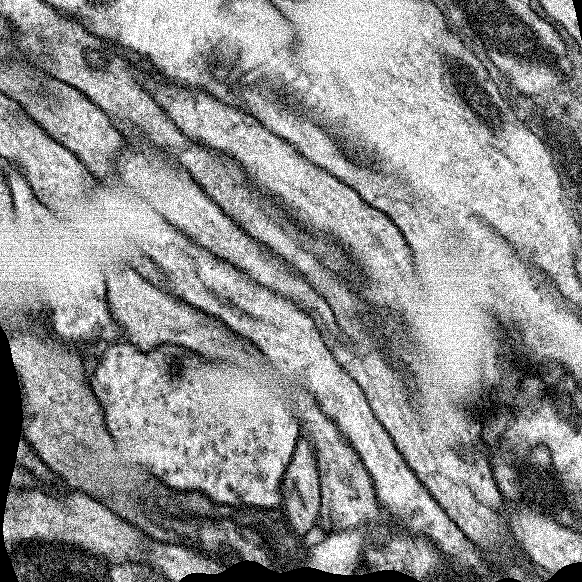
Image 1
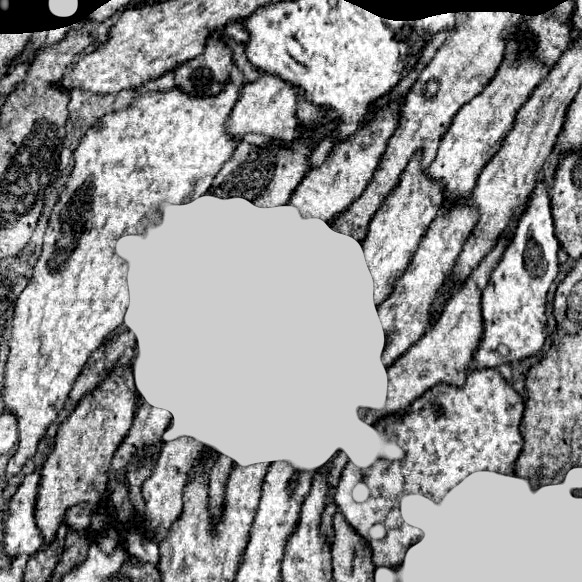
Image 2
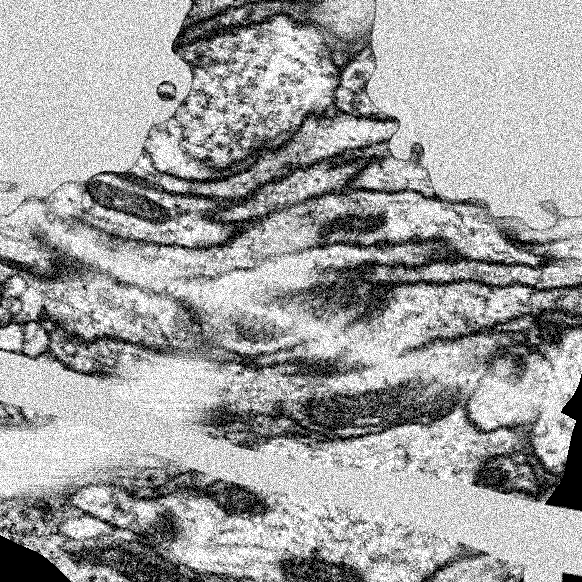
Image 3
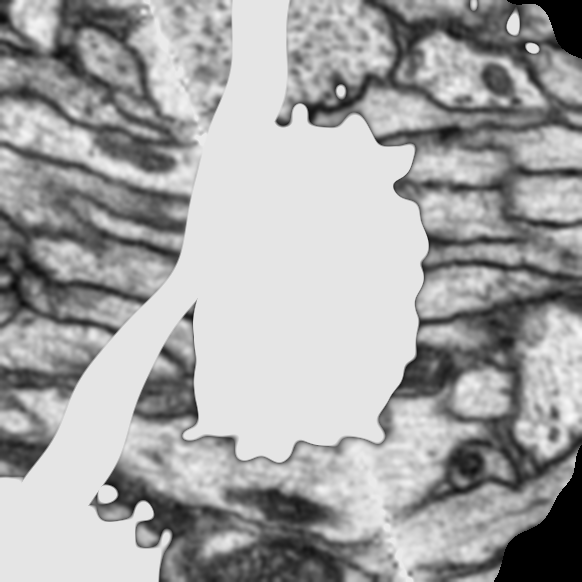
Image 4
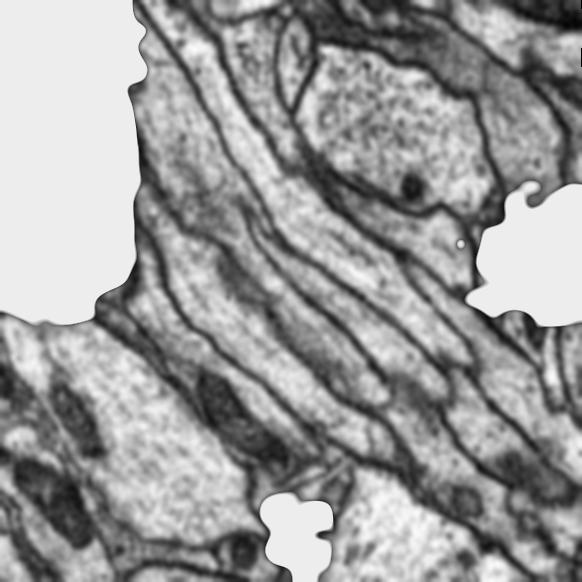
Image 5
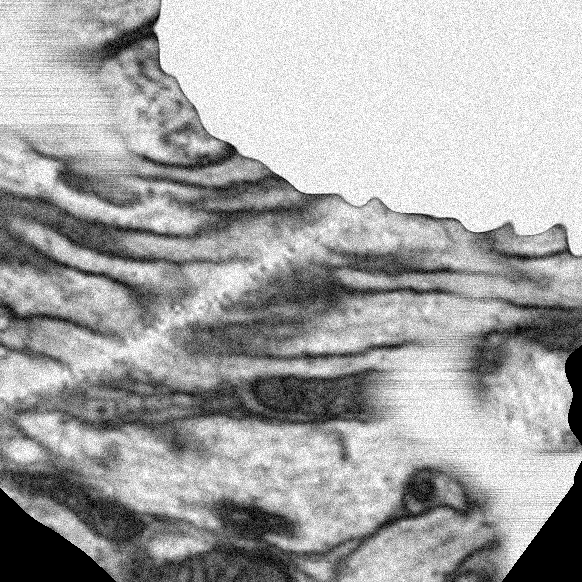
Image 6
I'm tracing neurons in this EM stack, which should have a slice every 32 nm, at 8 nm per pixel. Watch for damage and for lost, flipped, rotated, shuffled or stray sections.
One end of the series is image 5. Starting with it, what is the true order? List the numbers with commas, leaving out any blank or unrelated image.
5, 1, 2, 4, 6, 3

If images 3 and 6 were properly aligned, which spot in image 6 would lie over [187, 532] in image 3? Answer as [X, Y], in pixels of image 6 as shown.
[130, 469]

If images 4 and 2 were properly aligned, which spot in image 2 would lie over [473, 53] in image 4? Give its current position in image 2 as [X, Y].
[542, 303]

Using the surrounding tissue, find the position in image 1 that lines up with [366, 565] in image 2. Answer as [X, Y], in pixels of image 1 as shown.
[286, 499]

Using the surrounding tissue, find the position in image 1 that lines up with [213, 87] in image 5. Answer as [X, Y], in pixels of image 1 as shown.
[380, 453]

